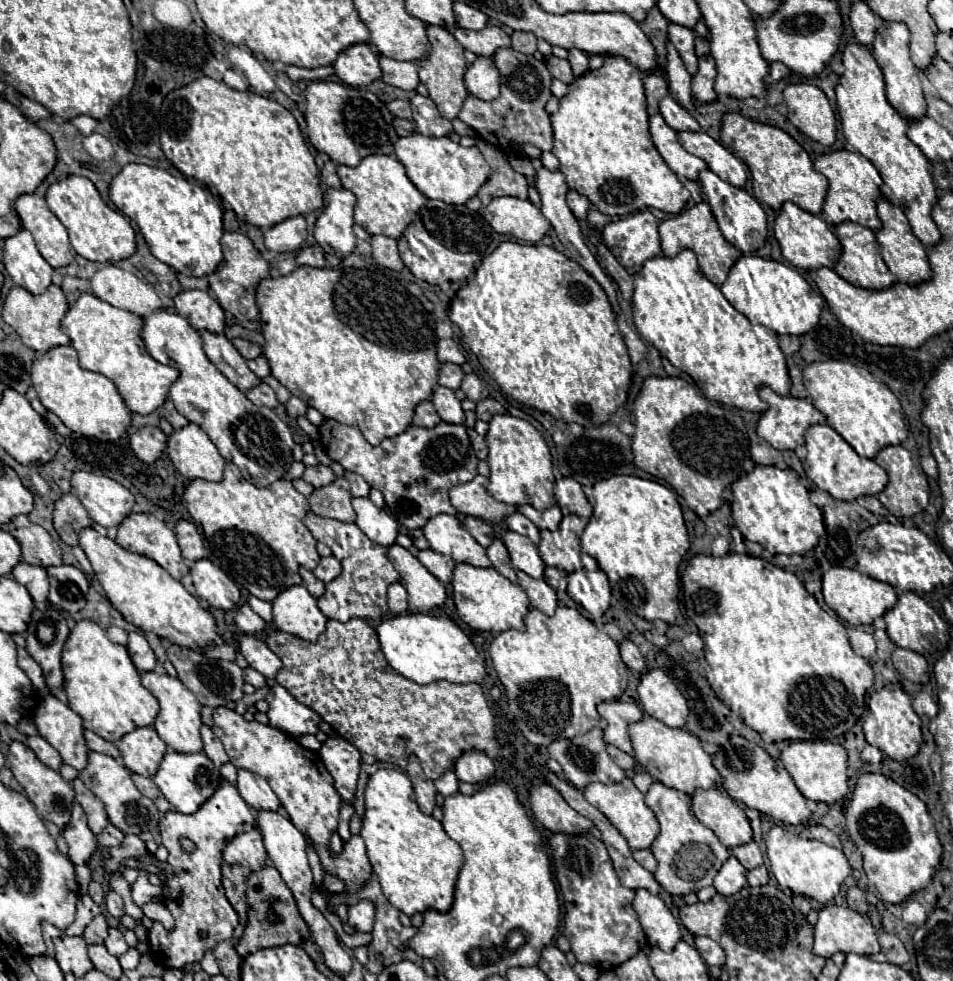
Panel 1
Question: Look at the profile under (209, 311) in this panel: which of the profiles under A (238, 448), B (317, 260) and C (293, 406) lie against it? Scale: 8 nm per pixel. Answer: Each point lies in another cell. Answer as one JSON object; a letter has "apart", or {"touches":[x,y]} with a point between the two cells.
{"A":{"touches":[186,320]},"B":"apart","C":"apart"}

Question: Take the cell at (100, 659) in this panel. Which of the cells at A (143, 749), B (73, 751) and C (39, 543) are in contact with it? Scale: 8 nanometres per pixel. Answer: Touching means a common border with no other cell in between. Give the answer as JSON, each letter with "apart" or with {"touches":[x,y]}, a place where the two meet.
{"A":{"touches":[132,730]},"B":{"touches":[77,714]},"C":"apart"}

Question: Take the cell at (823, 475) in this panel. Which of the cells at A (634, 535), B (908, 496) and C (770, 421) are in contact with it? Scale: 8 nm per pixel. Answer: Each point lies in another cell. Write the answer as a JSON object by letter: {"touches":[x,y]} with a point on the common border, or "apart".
{"A":"apart","B":{"touches":[886,474]},"C":{"touches":[808,428]}}

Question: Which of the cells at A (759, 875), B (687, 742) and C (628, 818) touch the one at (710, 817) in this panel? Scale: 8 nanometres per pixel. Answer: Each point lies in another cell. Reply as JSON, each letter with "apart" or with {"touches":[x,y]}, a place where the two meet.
{"A":"apart","B":{"touches":[702,788]},"C":"apart"}

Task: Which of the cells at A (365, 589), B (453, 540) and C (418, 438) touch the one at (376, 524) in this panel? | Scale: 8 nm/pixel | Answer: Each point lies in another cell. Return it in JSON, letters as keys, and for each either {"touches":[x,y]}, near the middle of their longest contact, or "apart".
{"A":{"touches":[368,536]},"B":"apart","C":{"touches":[394,517]}}

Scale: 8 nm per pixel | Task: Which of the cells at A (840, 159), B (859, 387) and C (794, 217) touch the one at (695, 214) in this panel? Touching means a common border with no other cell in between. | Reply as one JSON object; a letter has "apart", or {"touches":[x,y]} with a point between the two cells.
{"A":"apart","B":"apart","C":"apart"}

